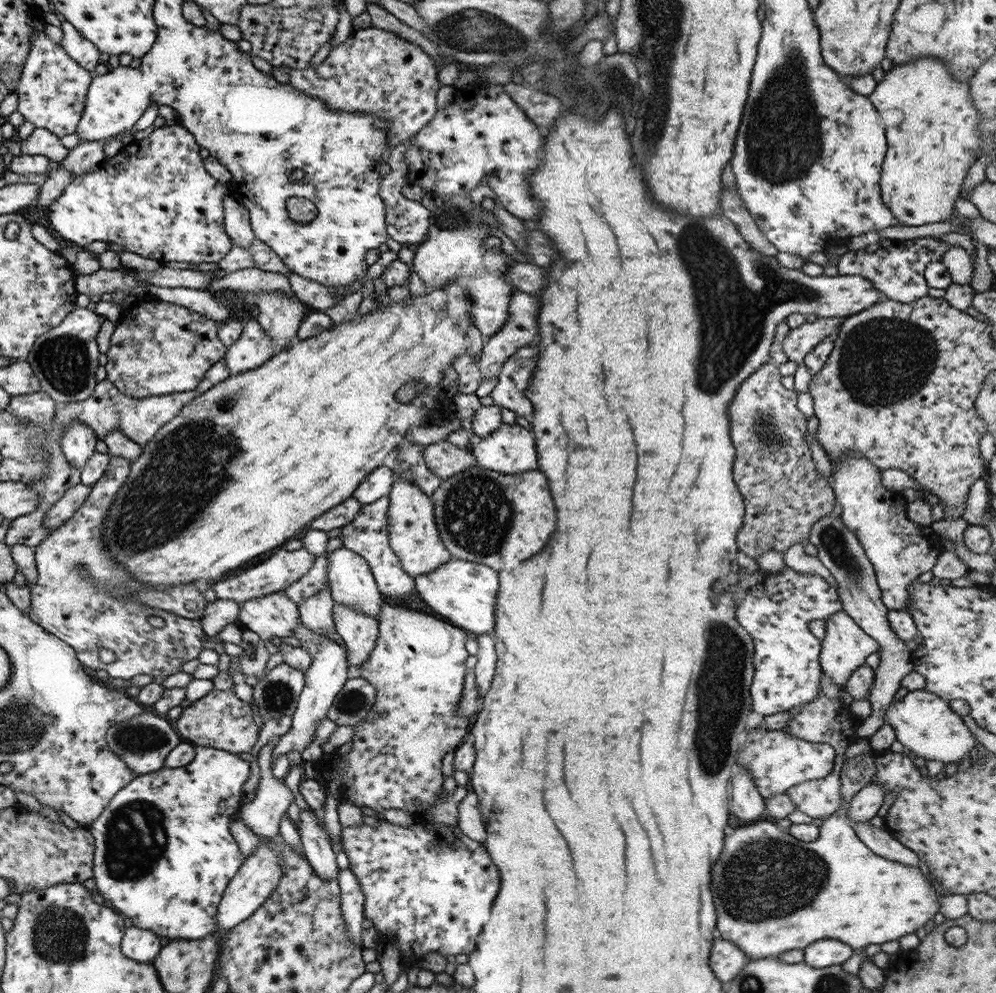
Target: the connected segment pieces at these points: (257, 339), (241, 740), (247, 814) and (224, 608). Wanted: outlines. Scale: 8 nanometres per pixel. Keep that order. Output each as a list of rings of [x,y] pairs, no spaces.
[[[247,321],[242,324],[237,340],[226,347],[223,362],[229,374],[236,375],[260,366],[275,352],[271,339],[261,330],[261,325],[257,321]]]
[[[214,686],[199,700],[186,706],[172,726],[180,739],[192,746],[218,749],[235,755],[249,753],[258,738],[258,728],[253,722],[250,705],[234,696],[231,687],[220,690]]]
[[[271,738],[265,746],[258,751],[257,765],[260,771],[260,783],[257,785],[253,800],[247,804],[240,803],[240,810],[236,816],[241,818],[242,822],[256,835],[259,840],[271,840],[278,835],[278,824],[281,818],[285,815],[287,806],[294,802],[293,794],[284,784],[283,780],[276,780],[272,776],[271,762],[269,756],[272,756],[272,748],[276,746],[279,738]]]
[[[215,598],[213,602],[207,603],[203,616],[198,619],[203,634],[215,637],[221,628],[236,621],[239,608],[240,605],[233,600]]]

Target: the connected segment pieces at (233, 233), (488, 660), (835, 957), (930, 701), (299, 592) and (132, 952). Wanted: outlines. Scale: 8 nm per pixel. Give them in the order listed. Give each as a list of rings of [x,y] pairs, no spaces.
[[[223,196],[222,213],[224,216],[224,232],[234,246],[247,249],[253,243],[255,236],[248,217],[247,209],[235,199]]]
[[[479,634],[476,638],[477,653],[473,674],[475,674],[475,686],[477,686],[477,699],[482,699],[493,678],[496,652],[492,634]]]
[[[819,940],[809,944],[803,950],[803,963],[813,968],[825,968],[840,965],[851,957],[854,949],[837,942],[837,940]]]
[[[923,689],[908,691],[898,702],[890,703],[884,724],[893,728],[896,741],[903,745],[908,755],[919,756],[926,761],[939,760],[944,766],[952,762],[959,764],[966,757],[971,760],[980,749],[961,718],[948,708],[947,701]]]
[[[319,561],[312,564],[305,574],[289,584],[288,587],[285,587],[283,592],[289,600],[293,601],[293,604],[297,605],[301,598],[313,596],[319,590],[323,590],[325,586],[328,586],[327,569],[325,563]]]
[[[131,925],[121,937],[120,951],[123,956],[138,963],[151,964],[162,945],[162,939],[153,932]]]

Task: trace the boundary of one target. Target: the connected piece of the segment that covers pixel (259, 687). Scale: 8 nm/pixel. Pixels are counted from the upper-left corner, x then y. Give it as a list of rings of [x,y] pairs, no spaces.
[[[285,663],[278,664],[252,686],[250,704],[265,720],[292,716],[303,685],[303,672]]]

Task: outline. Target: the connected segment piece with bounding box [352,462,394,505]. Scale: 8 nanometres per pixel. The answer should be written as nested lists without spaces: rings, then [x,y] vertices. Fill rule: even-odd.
[[[388,462],[371,472],[357,485],[352,492],[352,498],[361,505],[367,505],[379,498],[389,496],[389,488],[393,484],[394,473],[390,469]]]

